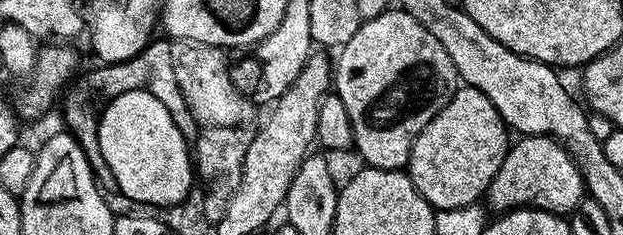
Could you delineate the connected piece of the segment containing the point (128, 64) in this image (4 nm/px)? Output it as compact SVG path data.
M151 41L139 54L128 60L98 64L95 70L81 74L79 73L69 83L64 98L95 98L98 104L105 104L124 92L146 90L152 96L156 96L156 100L160 100L166 105L172 120L176 120L176 128L180 128L187 143L194 144L194 141L196 141L195 143L199 141L199 124L188 108L188 100L184 100L184 92L180 92L180 84L176 84L176 71L172 69L172 48L169 41Z

